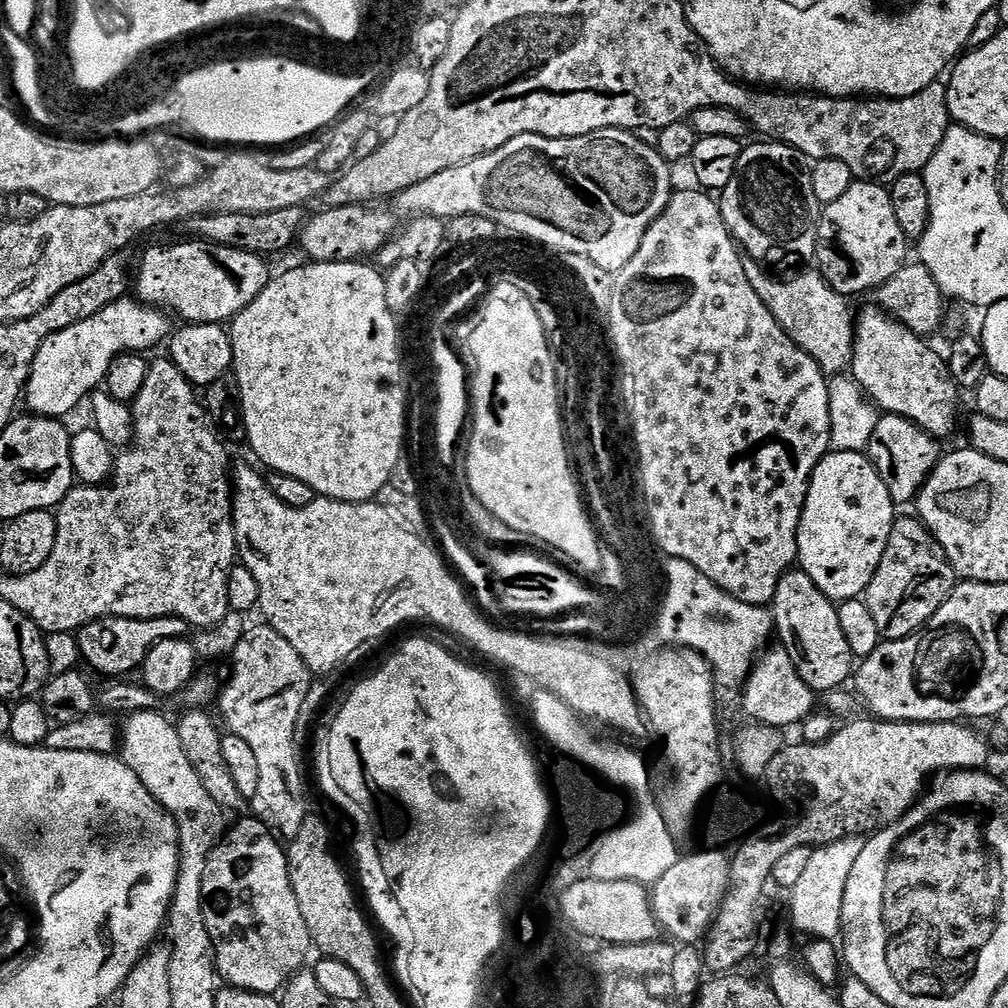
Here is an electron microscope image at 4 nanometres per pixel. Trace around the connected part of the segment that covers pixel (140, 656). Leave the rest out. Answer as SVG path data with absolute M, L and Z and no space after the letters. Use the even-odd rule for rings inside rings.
M107 616L84 625L78 632L78 652L96 672L112 678L124 678L127 672L132 672L143 665L150 650L163 640L178 640L187 637L190 626L185 620L173 616L154 618L153 620L131 620L121 616Z

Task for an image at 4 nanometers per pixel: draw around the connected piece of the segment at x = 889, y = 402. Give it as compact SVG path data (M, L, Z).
M870 304L870 307L860 314L858 312L854 323L854 354L850 374L865 395L883 413L906 417L936 439L946 440L946 437L956 428L958 394L960 394L959 387L950 374L947 359L943 355L940 356L923 337L914 334L903 323L890 317L883 308L877 305Z

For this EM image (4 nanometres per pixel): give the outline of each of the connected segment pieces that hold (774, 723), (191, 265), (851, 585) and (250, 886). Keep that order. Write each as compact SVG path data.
M783 646L775 647L760 652L748 679L742 685L744 712L752 716L748 718L757 724L768 724L771 728L787 730L791 724L799 725L817 711L818 696L812 691L811 686L802 682L788 649Z
M195 238L183 241L185 244L164 244L161 248L148 248L140 260L140 273L134 276L134 292L143 303L161 310L171 310L181 316L181 321L190 324L218 324L231 322L243 312L258 294L268 285L269 261L256 252L241 248L227 248L221 244L209 244Z
M829 451L814 470L808 483L806 502L798 526L798 564L833 602L855 600L867 593L870 582L882 562L892 523L898 519L897 505L892 503L886 482L874 470L864 452Z
M237 819L229 828L228 832L216 845L216 849L210 854L210 858L202 864L204 877L199 878L198 884L202 888L202 914L206 918L206 930L210 930L212 945L216 951L216 970L221 977L224 976L229 985L239 988L242 992L263 992L265 994L276 994L287 985L297 972L305 967L304 959L308 956L308 951L313 951L312 936L306 926L306 918L302 918L302 910L298 907L298 898L294 898L294 890L290 882L288 873L288 854L282 847L281 841L273 835L269 825L263 819L260 820L240 820Z

